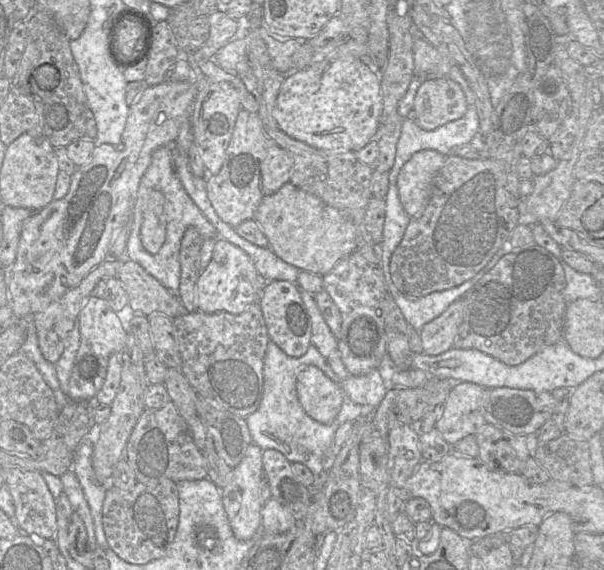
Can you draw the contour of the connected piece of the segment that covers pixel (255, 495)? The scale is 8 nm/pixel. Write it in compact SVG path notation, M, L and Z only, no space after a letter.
M253 442L248 446L245 456L228 477L221 490L222 503L234 536L238 540L252 539L261 524L261 509L263 507L263 492L261 482L264 477L263 450Z

